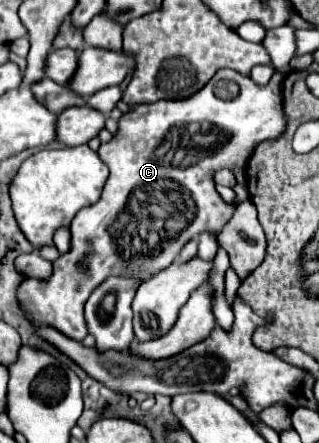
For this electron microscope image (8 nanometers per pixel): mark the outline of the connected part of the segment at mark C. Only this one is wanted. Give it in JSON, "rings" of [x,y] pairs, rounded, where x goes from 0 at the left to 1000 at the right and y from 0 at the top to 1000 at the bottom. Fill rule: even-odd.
{"rings":[[[696,156],[696,160],[683,160],[683,165],[646,187],[646,196],[633,196],[627,205],[614,205],[608,214],[596,214],[596,219],[583,219],[583,223],[533,223],[533,228],[514,228],[514,223],[508,223],[508,228],[489,228],[489,233],[408,237],[408,251],[389,255],[389,260],[376,264],[376,273],[370,273],[370,296],[364,296],[364,305],[357,305],[339,323],[320,323],[313,336],[307,336],[307,350],[320,354],[320,363],[326,363],[326,368],[339,372],[339,381],[345,381],[345,400],[339,400],[339,409],[332,409],[332,418],[326,418],[326,431],[320,431],[313,454],[295,458],[295,463],[257,467],[257,472],[238,481],[238,490],[232,490],[232,499],[226,499],[219,567],[213,567],[213,571],[194,571],[176,589],[163,589],[163,621],[157,621],[150,630],[75,630],[75,634],[56,643],[50,675],[56,675],[56,688],[63,688],[69,707],[82,711],[82,720],[88,720],[100,734],[119,729],[113,738],[169,738],[169,743],[182,743],[194,756],[207,756],[207,761],[219,761],[219,765],[232,765],[232,770],[257,770],[257,765],[276,756],[276,747],[270,747],[270,738],[263,738],[263,711],[257,711],[263,684],[276,679],[282,661],[288,661],[313,639],[326,639],[345,621],[395,621],[395,625],[414,625],[414,630],[433,630],[433,634],[458,634],[458,630],[470,630],[476,621],[489,621],[495,612],[533,603],[533,594],[545,594],[545,585],[558,580],[564,562],[571,562],[589,544],[614,540],[627,526],[658,521],[658,526],[671,530],[671,540],[683,540],[690,521],[715,508],[715,494],[734,485],[743,465],[781,447],[759,400],[771,400],[771,395],[765,395],[765,377],[771,377],[777,354],[790,350],[796,332],[809,327],[809,318],[859,314],[859,309],[871,309],[871,305],[890,296],[897,260],[890,260],[890,242],[884,242],[884,174],[890,174],[890,165],[859,160],[846,187],[828,192],[828,196],[815,196],[815,192],[803,192],[784,174],[765,174],[765,169],[752,169],[752,165],[740,165],[740,160],[721,160],[721,156]],[[708,187],[734,187],[734,192],[740,192],[734,214],[708,214],[708,201],[715,201]],[[696,377],[721,377],[721,381],[740,391],[740,400],[752,404],[746,413],[759,413],[759,418],[743,415],[730,427],[740,438],[730,463],[715,463],[699,454],[696,445],[677,431],[671,409],[658,409],[658,391],[677,386],[677,381],[696,381]]]}

